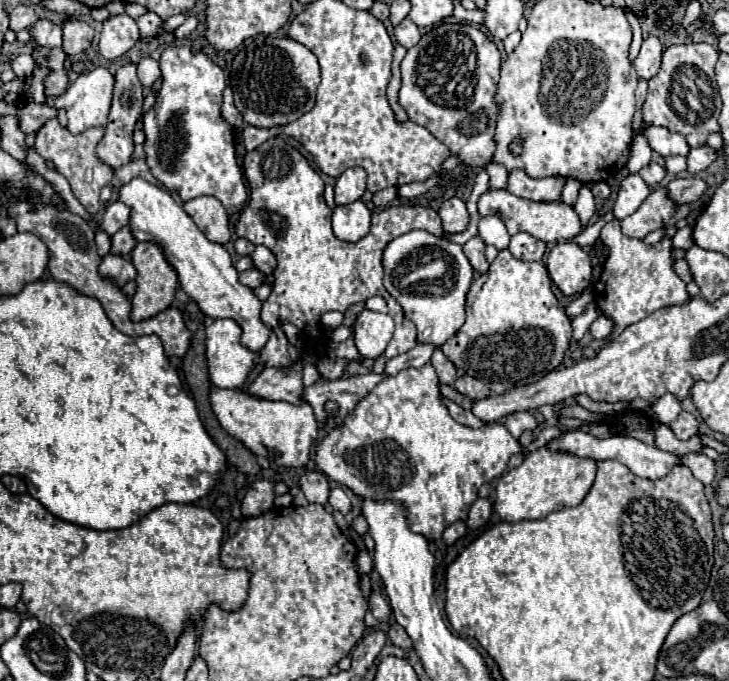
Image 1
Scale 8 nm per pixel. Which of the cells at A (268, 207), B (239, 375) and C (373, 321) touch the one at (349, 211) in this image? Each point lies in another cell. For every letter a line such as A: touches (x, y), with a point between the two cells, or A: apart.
A: touches (345, 240)
B: apart
C: apart

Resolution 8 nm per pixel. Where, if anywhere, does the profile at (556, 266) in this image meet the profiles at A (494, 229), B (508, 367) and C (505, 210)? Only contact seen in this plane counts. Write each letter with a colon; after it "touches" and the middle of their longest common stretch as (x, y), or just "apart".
A: apart
B: touches (549, 277)
C: touches (561, 240)

